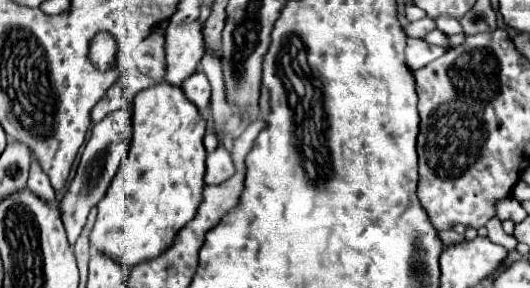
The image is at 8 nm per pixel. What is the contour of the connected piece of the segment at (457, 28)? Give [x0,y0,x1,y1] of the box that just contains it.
[435,17,461,35]

